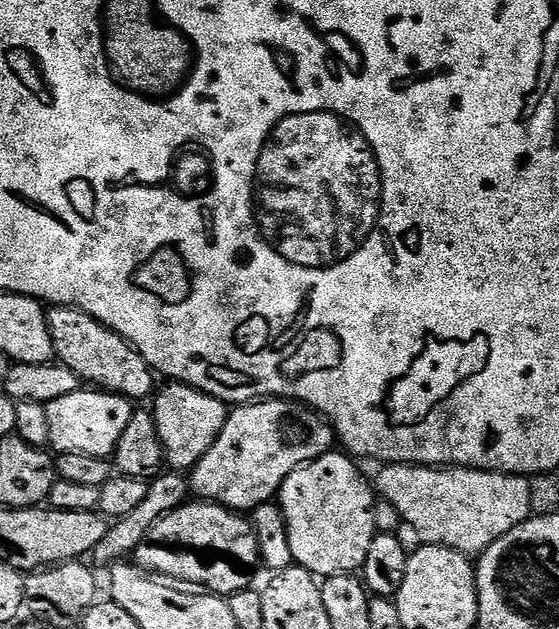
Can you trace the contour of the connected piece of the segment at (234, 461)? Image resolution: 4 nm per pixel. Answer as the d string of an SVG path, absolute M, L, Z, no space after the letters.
M283 397L257 399L235 406L229 412L228 422L222 427L218 439L202 455L190 473L190 489L197 498L213 505L225 505L227 509L245 515L260 505L267 505L279 494L282 483L295 469L317 461L322 455L333 452L338 438L328 418L304 405L301 401L289 401Z

